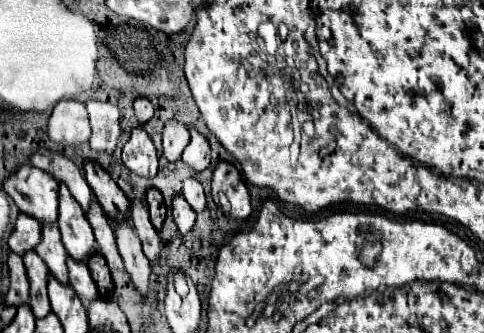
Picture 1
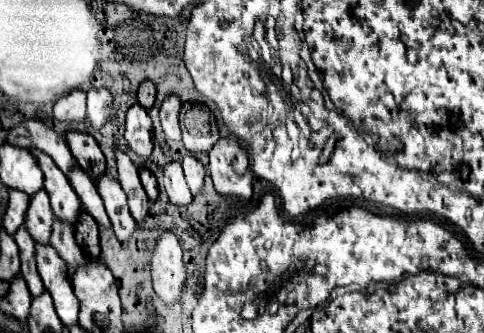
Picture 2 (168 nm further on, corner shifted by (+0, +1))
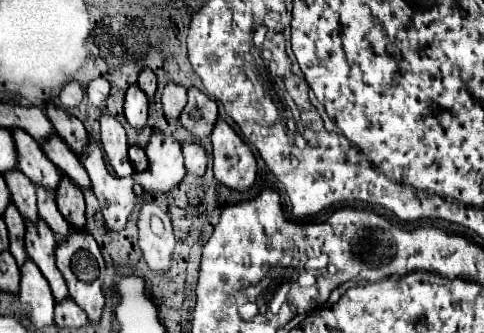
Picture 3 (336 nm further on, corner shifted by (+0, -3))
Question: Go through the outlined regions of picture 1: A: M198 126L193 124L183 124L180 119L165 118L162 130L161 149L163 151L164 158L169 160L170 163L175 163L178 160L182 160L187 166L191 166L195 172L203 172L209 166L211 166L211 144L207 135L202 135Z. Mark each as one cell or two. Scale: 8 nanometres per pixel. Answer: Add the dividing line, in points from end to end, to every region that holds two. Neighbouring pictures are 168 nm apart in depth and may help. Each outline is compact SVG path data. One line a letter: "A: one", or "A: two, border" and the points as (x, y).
A: two, border (187, 125), (190, 136), (181, 153), (181, 159)

